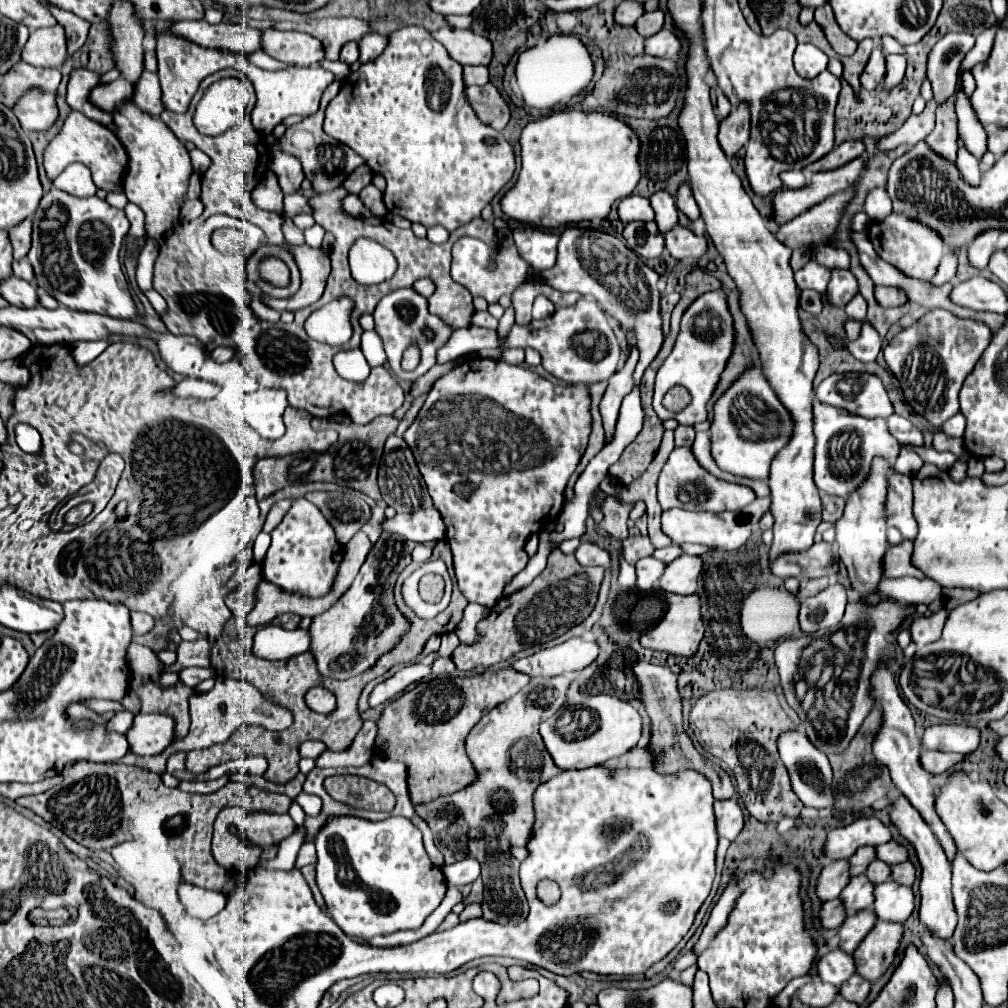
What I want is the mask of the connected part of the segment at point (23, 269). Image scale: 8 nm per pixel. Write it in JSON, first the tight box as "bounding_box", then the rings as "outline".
{"bounding_box":[13,258,37,284],"outline":[[[27,258],[13,262],[13,274],[19,276],[19,278],[23,278],[23,280],[27,280],[27,282],[31,282],[31,284],[37,282],[37,280],[35,280],[35,274],[33,274],[33,266],[29,264]]]}

